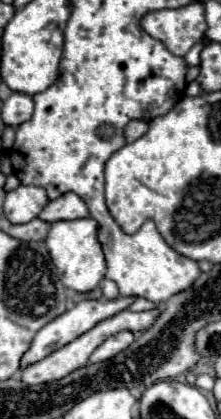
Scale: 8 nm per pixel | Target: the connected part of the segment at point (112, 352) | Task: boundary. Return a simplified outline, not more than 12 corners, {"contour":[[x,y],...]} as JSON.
{"contour":[[129,330],[109,338],[89,356],[87,364],[105,362],[133,342]]}

